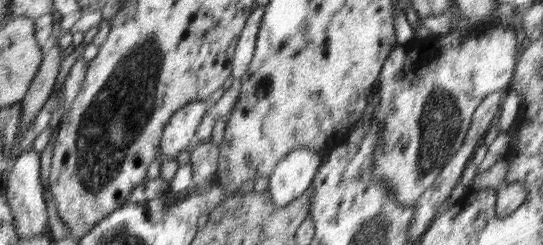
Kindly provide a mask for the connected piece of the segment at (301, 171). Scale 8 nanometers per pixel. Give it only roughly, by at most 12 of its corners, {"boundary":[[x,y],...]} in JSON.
{"boundary":[[295,149],[268,177],[274,207],[312,186],[323,154]]}

